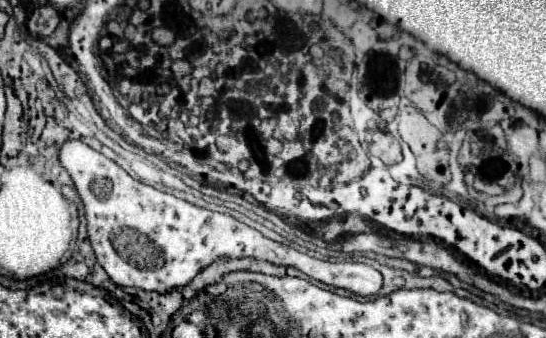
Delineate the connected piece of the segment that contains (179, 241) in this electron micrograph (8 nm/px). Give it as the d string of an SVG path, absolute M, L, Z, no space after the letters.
M67 140L61 146L59 164L69 172L71 180L79 192L79 198L83 202L85 218L87 218L87 236L89 236L89 242L97 256L97 262L103 266L103 270L109 274L109 278L117 286L131 286L131 288L153 290L153 292L161 292L161 294L167 294L169 290L183 290L203 268L213 264L217 258L255 258L255 260L267 260L267 262L281 264L281 266L293 266L315 280L321 280L335 288L345 288L359 296L373 296L383 286L381 274L367 264L325 262L325 260L311 258L303 252L297 252L295 248L273 242L273 240L265 238L259 230L249 228L247 224L235 220L229 214L193 206L187 200L175 198L167 192L161 192L149 184L143 184L143 182L131 178L113 160L109 160L107 156L103 156L101 152L89 148L87 144L83 144L79 140Z

